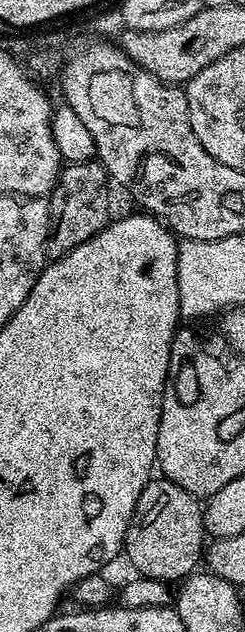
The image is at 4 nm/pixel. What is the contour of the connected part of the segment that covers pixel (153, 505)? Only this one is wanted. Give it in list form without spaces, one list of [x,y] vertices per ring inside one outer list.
[[[153,478],[141,490],[133,518],[127,527],[125,560],[132,564],[138,575],[179,582],[200,567],[205,556],[203,509],[200,497],[181,490],[171,480]]]

